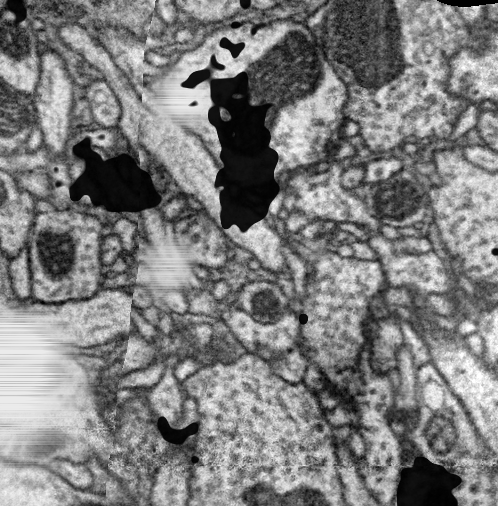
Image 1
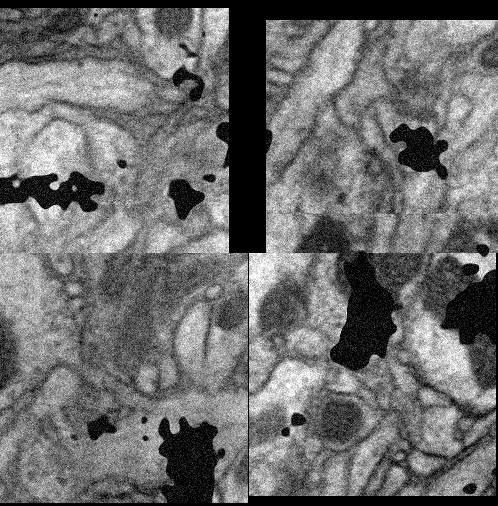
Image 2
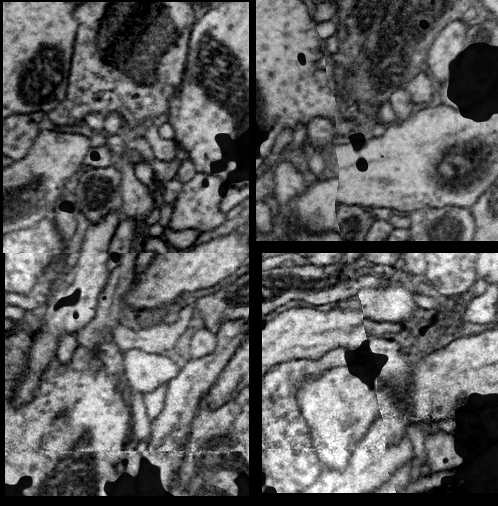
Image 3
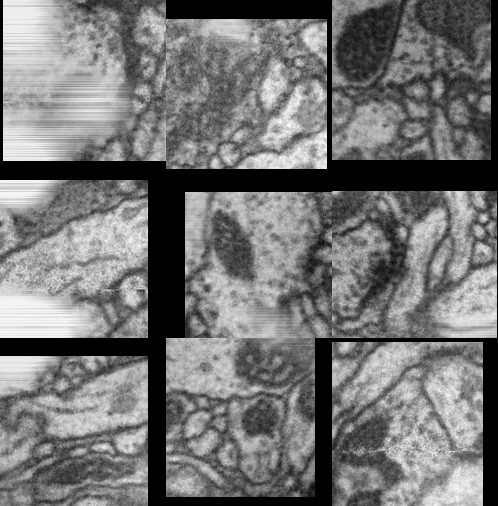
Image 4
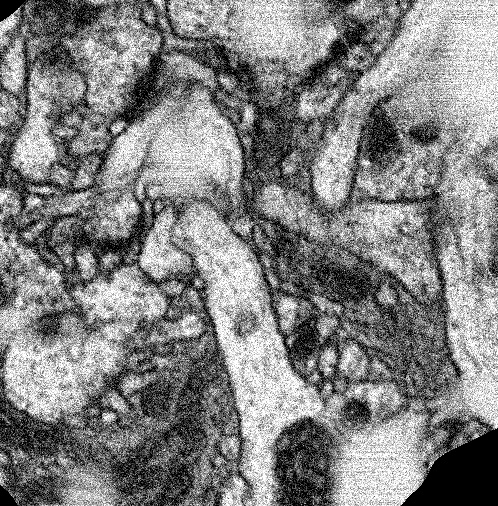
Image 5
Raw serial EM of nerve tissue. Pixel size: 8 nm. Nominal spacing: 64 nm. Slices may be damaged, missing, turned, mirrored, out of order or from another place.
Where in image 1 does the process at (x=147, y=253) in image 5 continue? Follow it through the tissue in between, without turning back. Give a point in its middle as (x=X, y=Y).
(x=293, y=223)

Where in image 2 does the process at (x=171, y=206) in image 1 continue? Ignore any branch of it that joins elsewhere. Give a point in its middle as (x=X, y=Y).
(x=59, y=422)

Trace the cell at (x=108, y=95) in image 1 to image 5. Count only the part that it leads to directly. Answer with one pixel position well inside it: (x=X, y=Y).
(x=231, y=448)

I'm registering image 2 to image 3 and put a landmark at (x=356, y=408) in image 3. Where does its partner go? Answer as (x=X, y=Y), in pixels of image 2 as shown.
(x=70, y=161)

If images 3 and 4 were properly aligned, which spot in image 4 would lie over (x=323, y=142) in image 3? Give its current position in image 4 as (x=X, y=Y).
(x=331, y=331)

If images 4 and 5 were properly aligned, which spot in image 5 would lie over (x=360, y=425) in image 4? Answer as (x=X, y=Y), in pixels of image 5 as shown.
(x=369, y=130)

